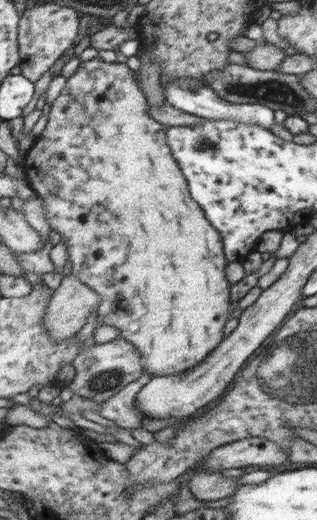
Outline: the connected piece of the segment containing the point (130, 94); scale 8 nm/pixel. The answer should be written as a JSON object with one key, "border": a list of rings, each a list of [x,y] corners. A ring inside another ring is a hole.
{"border":[[[96,57],[79,62],[77,68],[74,75],[66,79],[59,95],[50,104],[49,124],[32,144],[31,152],[27,152],[24,175],[35,196],[43,201],[43,214],[49,228],[56,231],[60,235],[60,240],[67,245],[68,264],[70,264],[72,275],[99,295],[101,303],[98,305],[97,317],[101,323],[116,326],[119,336],[140,352],[143,372],[146,371],[153,377],[186,372],[187,369],[193,368],[193,365],[200,364],[208,353],[217,347],[220,339],[224,338],[222,325],[228,319],[226,315],[228,313],[228,287],[231,285],[224,279],[224,268],[227,262],[222,253],[220,234],[205,219],[201,206],[190,197],[188,182],[166,141],[166,127],[152,123],[150,113],[146,113],[144,95],[138,89],[132,77],[132,71],[126,67],[126,64],[107,63]],[[82,219],[92,219],[86,223],[92,223],[96,227],[88,225],[84,227],[84,233],[82,233]]]}

